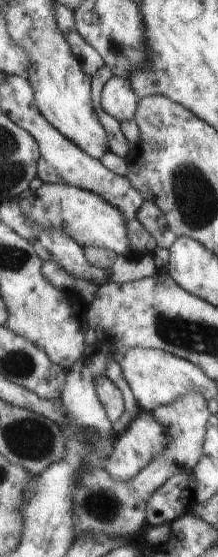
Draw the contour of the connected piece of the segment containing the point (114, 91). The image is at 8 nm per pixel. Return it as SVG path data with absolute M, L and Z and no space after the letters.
M116 75L103 93L104 110L120 122L136 120L143 97L135 90L132 80Z

